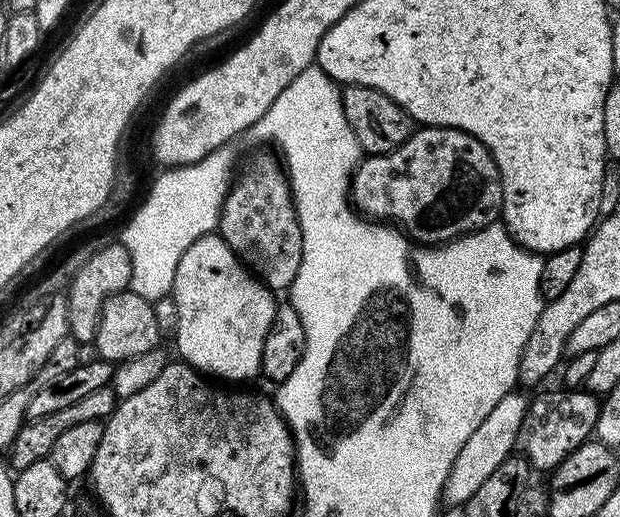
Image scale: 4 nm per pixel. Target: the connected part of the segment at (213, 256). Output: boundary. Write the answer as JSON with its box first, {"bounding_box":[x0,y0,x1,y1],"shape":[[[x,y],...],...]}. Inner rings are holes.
{"bounding_box":[173,233,277,385],"shape":[[[218,233],[202,235],[181,253],[173,298],[179,318],[173,342],[182,362],[204,376],[219,381],[232,379],[235,385],[260,374],[261,349],[265,349],[265,333],[273,325],[277,299],[262,279],[243,266]]]}

